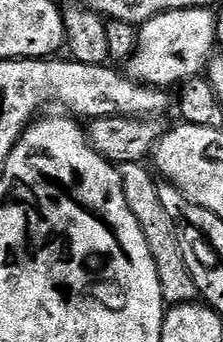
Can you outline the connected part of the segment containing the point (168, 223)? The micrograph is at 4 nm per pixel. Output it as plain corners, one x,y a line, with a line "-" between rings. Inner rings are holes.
123,163
118,167
118,172
126,190
128,205
136,221
140,221
140,229
144,229
148,249
152,249
152,261
156,261
163,304
195,302
199,298
196,281
192,281
192,273
188,273
188,261
184,261
184,249
180,249
178,227
172,217
168,217
168,209
164,209
160,201
159,184
154,183
155,176
151,168
142,163

